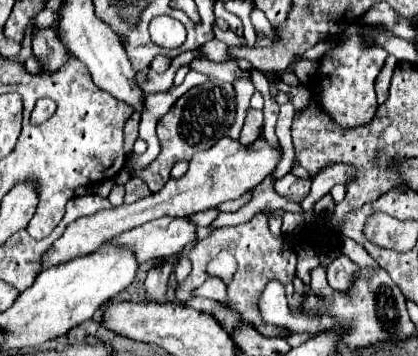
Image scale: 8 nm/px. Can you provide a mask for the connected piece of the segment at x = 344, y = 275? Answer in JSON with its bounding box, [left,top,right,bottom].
[326,259,356,291]

